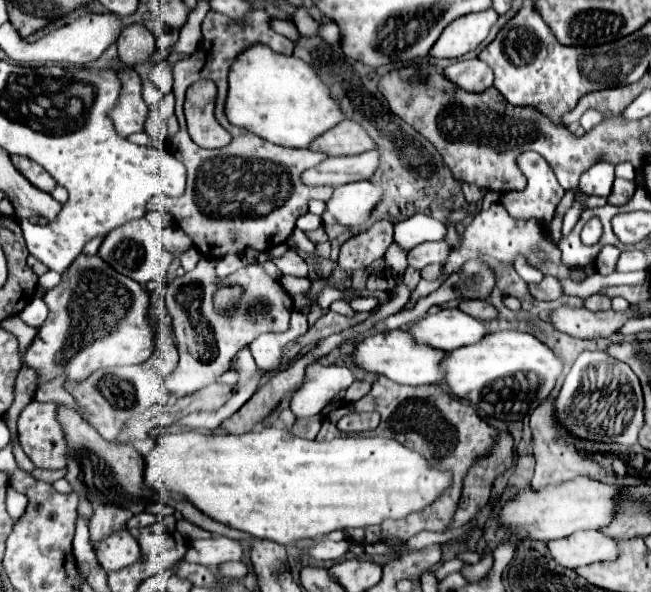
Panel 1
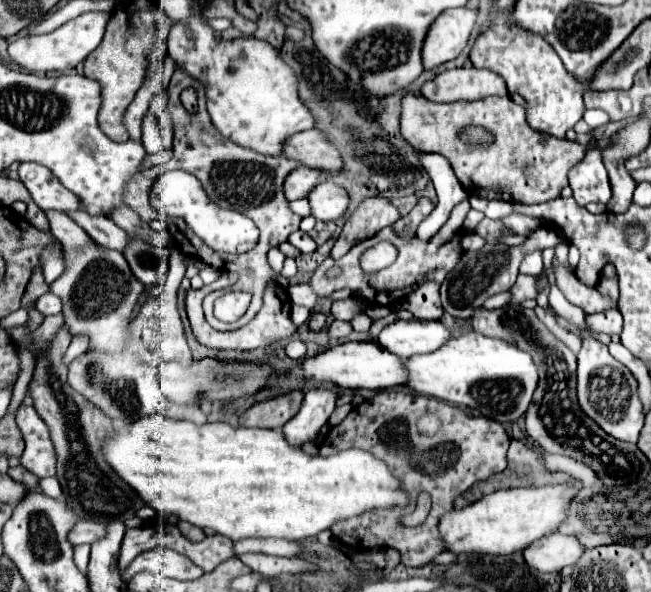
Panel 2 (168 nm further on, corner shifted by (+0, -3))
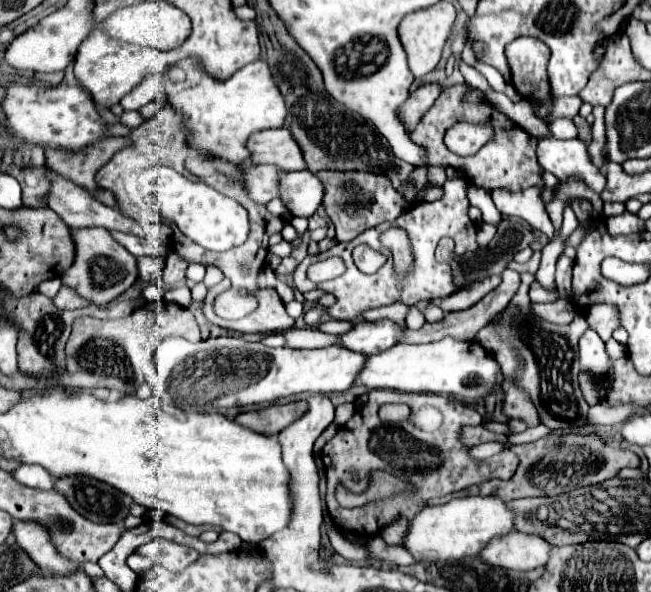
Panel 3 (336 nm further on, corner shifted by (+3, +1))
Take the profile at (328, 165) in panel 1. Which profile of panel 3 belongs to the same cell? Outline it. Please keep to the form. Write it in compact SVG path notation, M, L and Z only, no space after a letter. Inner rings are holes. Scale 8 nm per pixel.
M249 166L243 170L243 182L247 182L247 196L253 202L267 204L277 198L277 168L275 166Z

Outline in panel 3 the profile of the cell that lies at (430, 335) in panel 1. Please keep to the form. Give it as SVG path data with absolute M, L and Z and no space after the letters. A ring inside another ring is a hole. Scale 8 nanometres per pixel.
M359 320L353 324L349 332L337 338L337 346L371 356L397 344L403 336L403 330L405 330L403 326L397 326L389 320L377 320L377 322Z

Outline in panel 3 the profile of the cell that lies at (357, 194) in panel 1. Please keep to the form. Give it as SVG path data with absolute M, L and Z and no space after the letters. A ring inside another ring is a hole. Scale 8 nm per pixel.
M309 170L283 172L279 178L279 198L293 216L313 216L323 202L323 186Z

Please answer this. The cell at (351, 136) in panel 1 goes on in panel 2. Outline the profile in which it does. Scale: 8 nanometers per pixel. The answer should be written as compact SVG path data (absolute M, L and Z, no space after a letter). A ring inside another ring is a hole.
M318 128L290 136L284 144L282 154L286 158L296 160L302 166L312 166L312 168L336 170L344 166L338 148L334 148L334 144L326 140L326 136Z

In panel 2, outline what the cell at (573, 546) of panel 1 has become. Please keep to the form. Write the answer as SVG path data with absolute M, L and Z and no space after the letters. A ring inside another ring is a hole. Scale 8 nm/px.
M550 534L528 546L524 550L524 560L530 568L536 568L540 572L560 572L568 564L578 562L584 552L586 548L576 536Z

